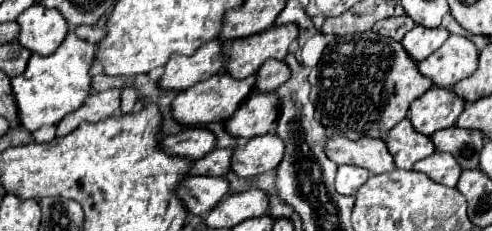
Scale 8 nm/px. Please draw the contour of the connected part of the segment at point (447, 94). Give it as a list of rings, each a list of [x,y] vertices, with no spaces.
[[[428,89],[418,97],[408,111],[414,129],[422,135],[432,135],[438,129],[448,129],[456,123],[458,115],[464,111],[464,101],[458,99],[452,89]]]

